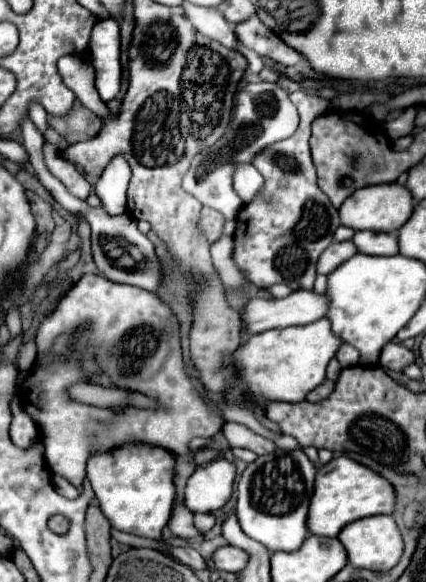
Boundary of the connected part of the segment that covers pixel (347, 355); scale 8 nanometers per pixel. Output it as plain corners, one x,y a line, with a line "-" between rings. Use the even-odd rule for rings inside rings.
341,343
341,347
337,349
337,361
341,363
341,367
351,367
351,365
357,365
361,355
355,347
351,347
349,343

